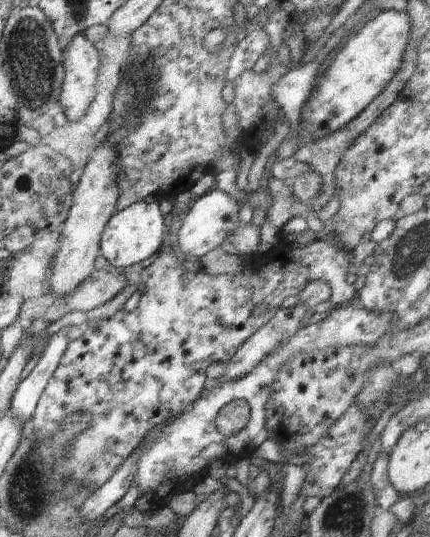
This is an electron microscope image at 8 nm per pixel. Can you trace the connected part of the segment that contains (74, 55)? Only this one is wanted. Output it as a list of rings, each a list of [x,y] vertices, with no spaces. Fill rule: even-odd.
[[[77,34],[64,48],[65,74],[58,99],[69,122],[77,122],[95,96],[101,65],[99,52],[84,34]]]

